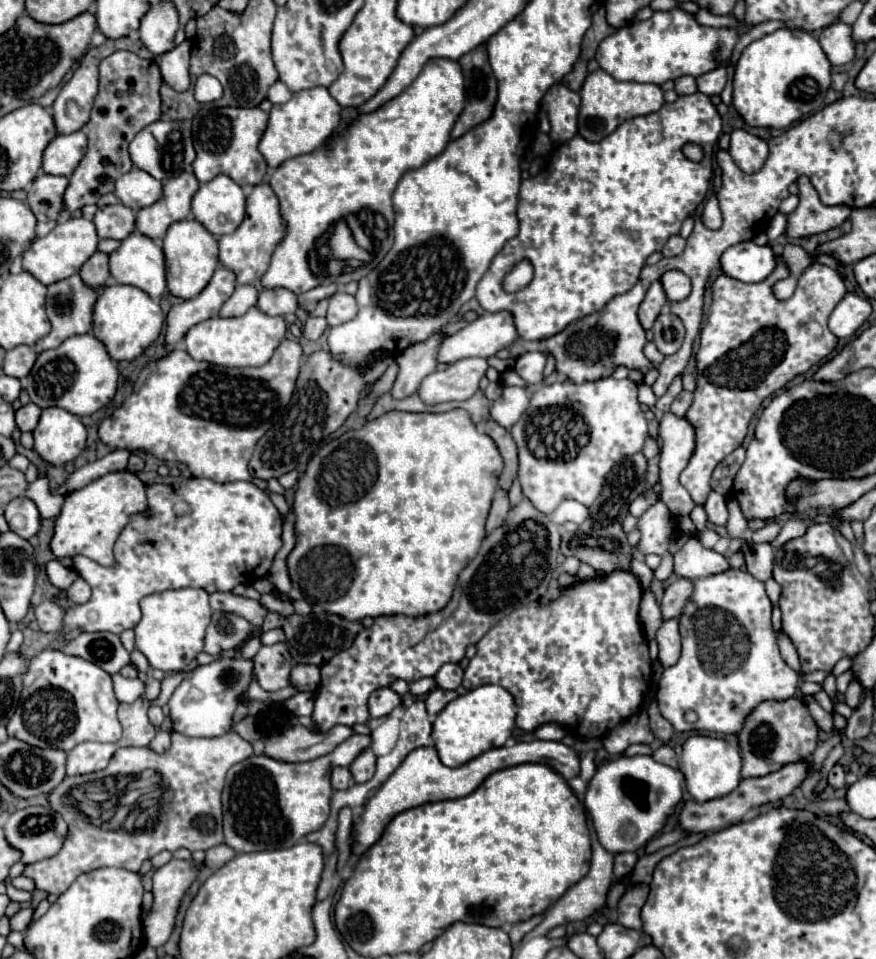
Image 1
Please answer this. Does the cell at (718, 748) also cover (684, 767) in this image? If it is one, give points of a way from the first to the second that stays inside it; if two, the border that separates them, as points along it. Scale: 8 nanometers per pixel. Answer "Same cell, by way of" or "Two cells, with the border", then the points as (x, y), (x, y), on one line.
Same cell, by way of (705, 750)

